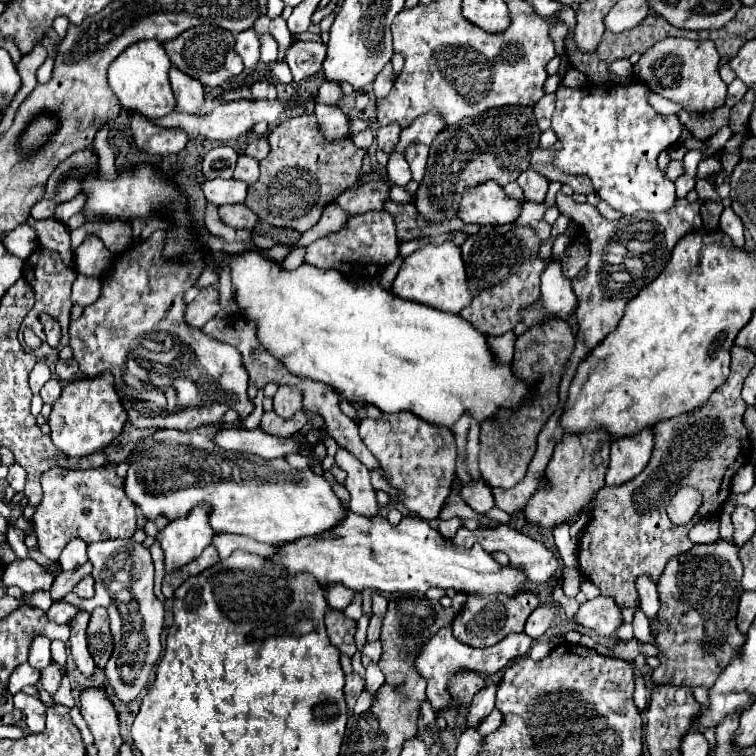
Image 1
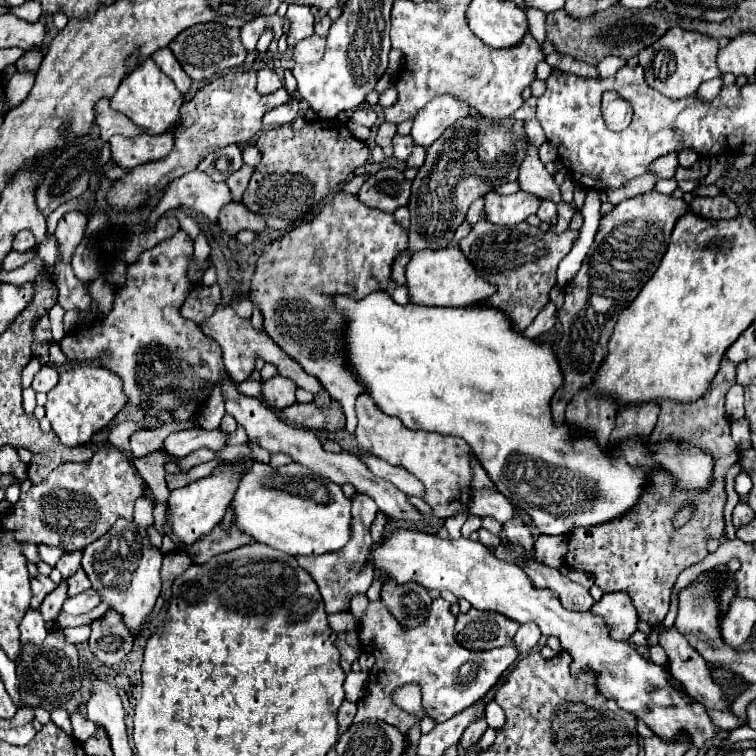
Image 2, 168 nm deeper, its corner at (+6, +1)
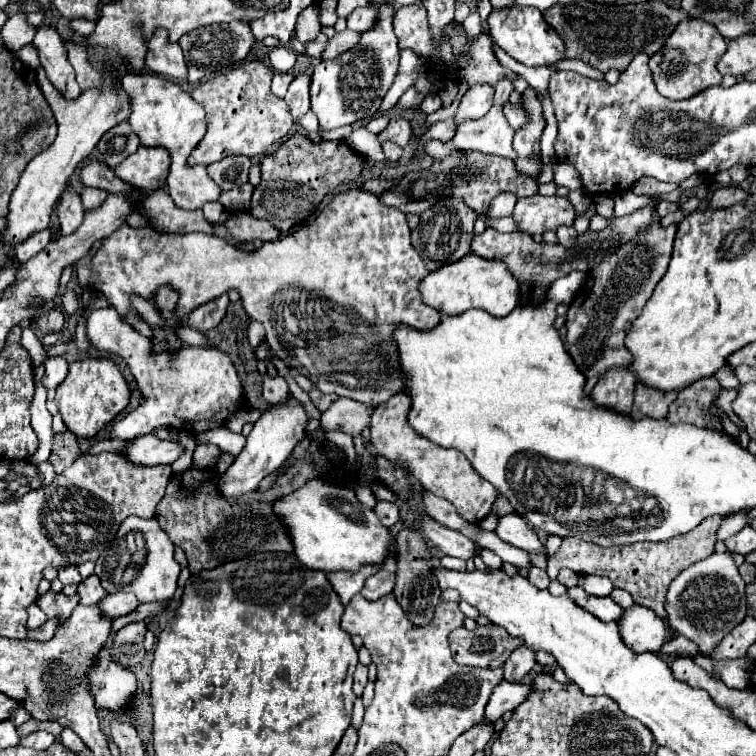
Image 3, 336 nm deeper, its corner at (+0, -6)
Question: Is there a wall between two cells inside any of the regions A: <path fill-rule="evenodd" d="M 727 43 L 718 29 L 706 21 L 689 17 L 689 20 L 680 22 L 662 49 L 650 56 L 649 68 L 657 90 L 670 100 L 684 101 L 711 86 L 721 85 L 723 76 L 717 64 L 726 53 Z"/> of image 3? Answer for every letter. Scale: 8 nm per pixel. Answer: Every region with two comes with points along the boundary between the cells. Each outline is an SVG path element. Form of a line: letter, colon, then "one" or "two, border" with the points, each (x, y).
A: one

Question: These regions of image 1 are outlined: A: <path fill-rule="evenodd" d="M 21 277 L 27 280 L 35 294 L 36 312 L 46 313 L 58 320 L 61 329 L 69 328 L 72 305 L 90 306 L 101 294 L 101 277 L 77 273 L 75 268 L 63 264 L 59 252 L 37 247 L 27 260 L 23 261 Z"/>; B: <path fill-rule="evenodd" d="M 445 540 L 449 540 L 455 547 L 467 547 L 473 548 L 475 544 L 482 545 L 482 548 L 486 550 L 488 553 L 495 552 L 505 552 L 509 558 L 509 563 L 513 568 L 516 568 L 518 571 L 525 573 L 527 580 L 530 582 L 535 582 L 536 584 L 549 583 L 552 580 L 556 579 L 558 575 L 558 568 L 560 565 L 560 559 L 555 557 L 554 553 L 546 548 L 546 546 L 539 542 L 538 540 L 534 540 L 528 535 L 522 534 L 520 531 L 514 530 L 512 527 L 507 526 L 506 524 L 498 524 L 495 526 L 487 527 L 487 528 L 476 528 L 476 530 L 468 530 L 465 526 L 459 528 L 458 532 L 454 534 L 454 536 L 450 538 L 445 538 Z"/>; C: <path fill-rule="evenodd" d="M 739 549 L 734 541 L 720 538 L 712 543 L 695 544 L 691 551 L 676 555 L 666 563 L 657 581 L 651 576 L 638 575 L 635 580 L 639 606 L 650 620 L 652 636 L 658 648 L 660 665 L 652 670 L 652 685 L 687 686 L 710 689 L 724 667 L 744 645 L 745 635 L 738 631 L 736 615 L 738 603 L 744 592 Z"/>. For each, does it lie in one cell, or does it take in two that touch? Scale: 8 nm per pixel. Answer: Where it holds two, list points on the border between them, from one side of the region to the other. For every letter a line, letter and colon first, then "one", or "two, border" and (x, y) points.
A: two, border (77, 273), (70, 287), (70, 300), (72, 304)
B: one
C: two, border (655, 581), (659, 610), (655, 617), (650, 620)

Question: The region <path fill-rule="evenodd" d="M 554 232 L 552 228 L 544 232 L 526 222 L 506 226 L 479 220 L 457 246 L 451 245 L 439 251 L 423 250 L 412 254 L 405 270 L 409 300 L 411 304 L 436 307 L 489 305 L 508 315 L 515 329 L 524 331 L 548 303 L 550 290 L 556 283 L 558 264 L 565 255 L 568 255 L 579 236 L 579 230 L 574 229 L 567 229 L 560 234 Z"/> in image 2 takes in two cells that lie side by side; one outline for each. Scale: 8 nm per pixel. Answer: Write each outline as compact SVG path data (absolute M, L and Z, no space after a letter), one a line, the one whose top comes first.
M479 220L470 233L457 243L473 263L479 277L497 288L495 295L483 301L483 304L503 311L520 332L534 321L548 303L550 290L556 283L558 264L568 255L579 236L579 230L574 229L560 234L554 232L552 228L544 232L526 222L506 226Z
M448 246L439 251L423 250L412 254L405 270L406 285L411 304L436 307L469 307L483 304L495 295L493 283L479 277L473 263L466 258L459 246Z

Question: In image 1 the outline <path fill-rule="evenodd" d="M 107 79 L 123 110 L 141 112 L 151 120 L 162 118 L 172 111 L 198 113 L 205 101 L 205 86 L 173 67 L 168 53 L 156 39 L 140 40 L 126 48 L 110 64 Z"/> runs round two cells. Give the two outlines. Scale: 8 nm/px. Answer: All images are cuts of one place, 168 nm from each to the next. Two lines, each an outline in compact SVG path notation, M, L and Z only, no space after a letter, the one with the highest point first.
M140 40L112 61L107 71L108 84L123 110L141 112L151 120L159 119L170 114L176 105L169 79L172 67L168 53L158 40Z
M175 67L171 68L169 79L176 99L173 111L188 114L198 113L205 101L205 86L199 80L195 80Z

